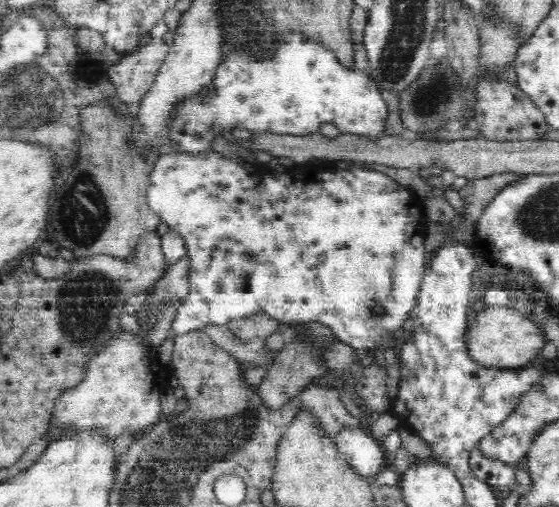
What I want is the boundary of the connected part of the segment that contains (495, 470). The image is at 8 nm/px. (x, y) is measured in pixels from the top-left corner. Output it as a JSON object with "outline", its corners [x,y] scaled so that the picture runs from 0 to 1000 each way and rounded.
{"outline":[[[852,886],[839,895],[839,913],[852,943],[873,953],[884,966],[927,964],[921,937],[923,917],[875,905],[862,890]]]}

